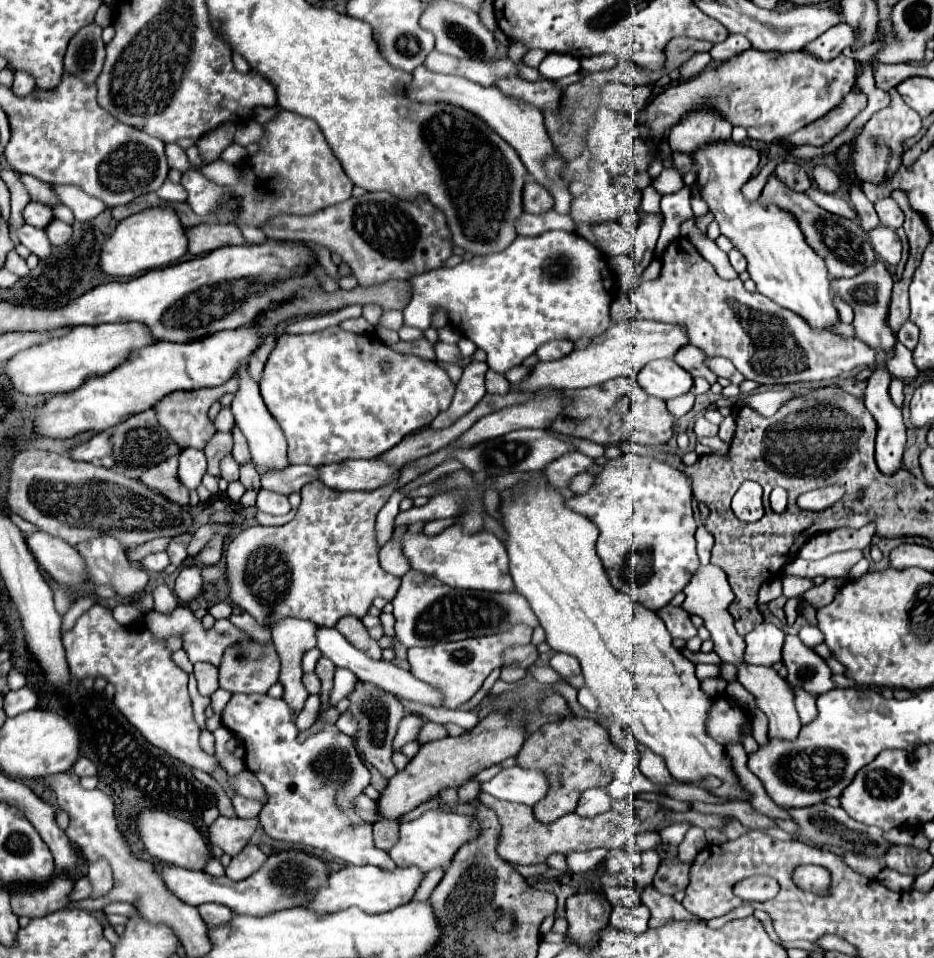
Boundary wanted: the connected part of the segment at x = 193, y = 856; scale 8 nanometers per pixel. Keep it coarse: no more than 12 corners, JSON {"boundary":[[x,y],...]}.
{"boundary":[[158,808],[138,812],[148,854],[204,870],[210,850],[190,822]]}

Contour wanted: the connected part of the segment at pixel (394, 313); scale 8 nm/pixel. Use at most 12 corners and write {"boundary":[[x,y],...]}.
{"boundary":[[398,310],[382,312],[380,324],[390,330],[404,326],[402,312]]}

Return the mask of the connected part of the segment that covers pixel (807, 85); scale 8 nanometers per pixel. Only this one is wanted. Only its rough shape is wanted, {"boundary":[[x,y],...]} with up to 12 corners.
{"boundary":[[746,50],[658,94],[660,138],[710,106],[754,140],[836,108],[856,60]]}

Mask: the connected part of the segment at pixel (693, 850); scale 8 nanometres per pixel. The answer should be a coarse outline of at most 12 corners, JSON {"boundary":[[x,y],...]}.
{"boundary":[[692,828],[678,846],[682,862],[702,850],[702,832]]}

